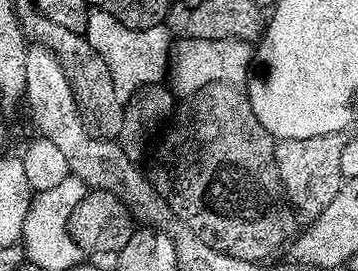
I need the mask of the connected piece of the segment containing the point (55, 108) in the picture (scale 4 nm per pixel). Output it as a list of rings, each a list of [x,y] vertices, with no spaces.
[[[32,43],[25,54],[26,104],[27,112],[31,115],[31,120],[35,123],[36,130],[39,131],[36,133],[42,139],[53,142],[53,146],[58,146],[61,149],[61,155],[65,158],[65,162],[69,162],[71,175],[77,177],[81,183],[86,184],[88,189],[113,194],[131,211],[132,217],[140,225],[167,230],[170,229],[170,224],[174,225],[176,223],[173,210],[165,202],[165,198],[161,198],[161,194],[155,189],[154,183],[148,177],[147,180],[143,177],[142,170],[127,157],[122,146],[115,144],[119,142],[92,134],[87,125],[83,123],[79,114],[79,107],[75,102],[75,95],[71,90],[69,78],[65,78],[65,70],[61,66],[61,62],[57,62],[55,55],[44,44]]]

